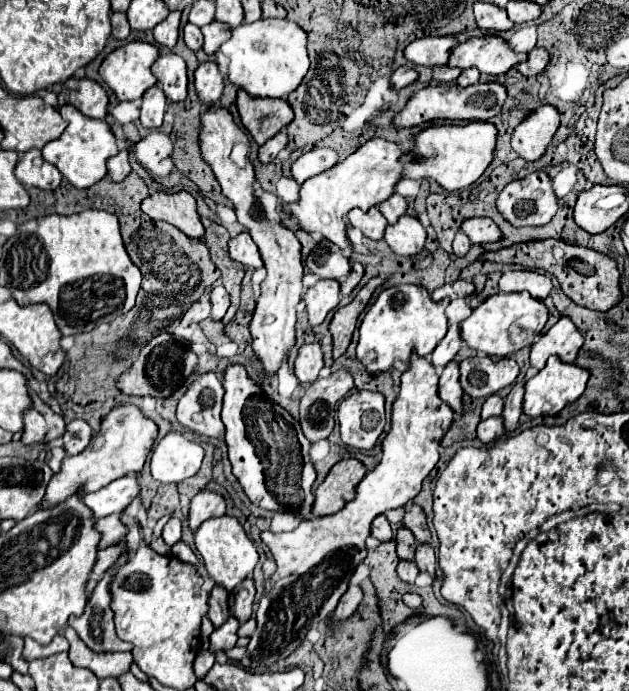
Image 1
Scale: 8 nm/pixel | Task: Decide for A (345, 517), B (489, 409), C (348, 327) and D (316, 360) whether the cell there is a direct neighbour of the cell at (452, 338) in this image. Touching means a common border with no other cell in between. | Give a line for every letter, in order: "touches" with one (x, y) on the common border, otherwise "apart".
A: touches (433, 365)
B: apart
C: apart
D: apart

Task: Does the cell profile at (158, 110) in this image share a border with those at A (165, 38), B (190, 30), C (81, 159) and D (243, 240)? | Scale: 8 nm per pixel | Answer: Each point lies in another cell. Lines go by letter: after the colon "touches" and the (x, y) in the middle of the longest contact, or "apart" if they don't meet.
A: apart
B: apart
C: apart
D: apart

